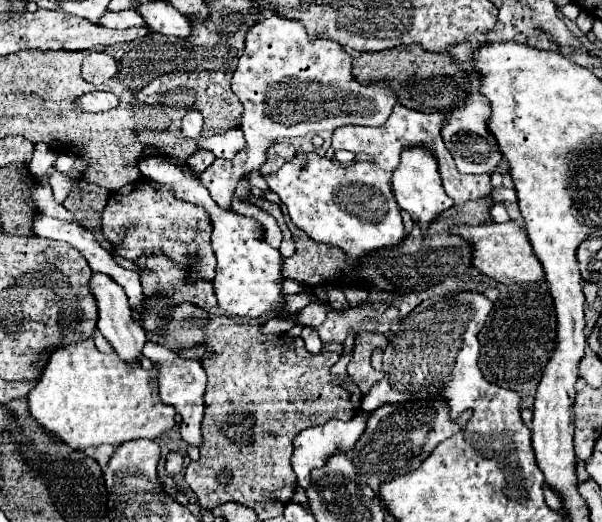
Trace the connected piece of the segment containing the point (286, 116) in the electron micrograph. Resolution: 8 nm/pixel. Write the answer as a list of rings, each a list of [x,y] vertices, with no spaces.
[[[268,17],[264,21],[258,21],[250,31],[246,33],[246,49],[242,57],[238,59],[236,73],[232,77],[232,91],[238,95],[238,99],[244,105],[242,113],[242,125],[246,147],[238,151],[234,159],[216,159],[202,175],[202,185],[210,191],[212,199],[222,207],[230,209],[230,199],[234,195],[236,183],[250,171],[258,171],[266,161],[266,151],[276,139],[290,139],[290,137],[304,137],[308,133],[318,131],[334,131],[338,127],[346,125],[370,125],[378,127],[382,125],[392,109],[398,105],[398,95],[386,87],[386,83],[368,83],[362,85],[352,75],[352,57],[334,41],[330,39],[316,39],[310,43],[306,29],[300,21],[290,21],[282,17]]]

